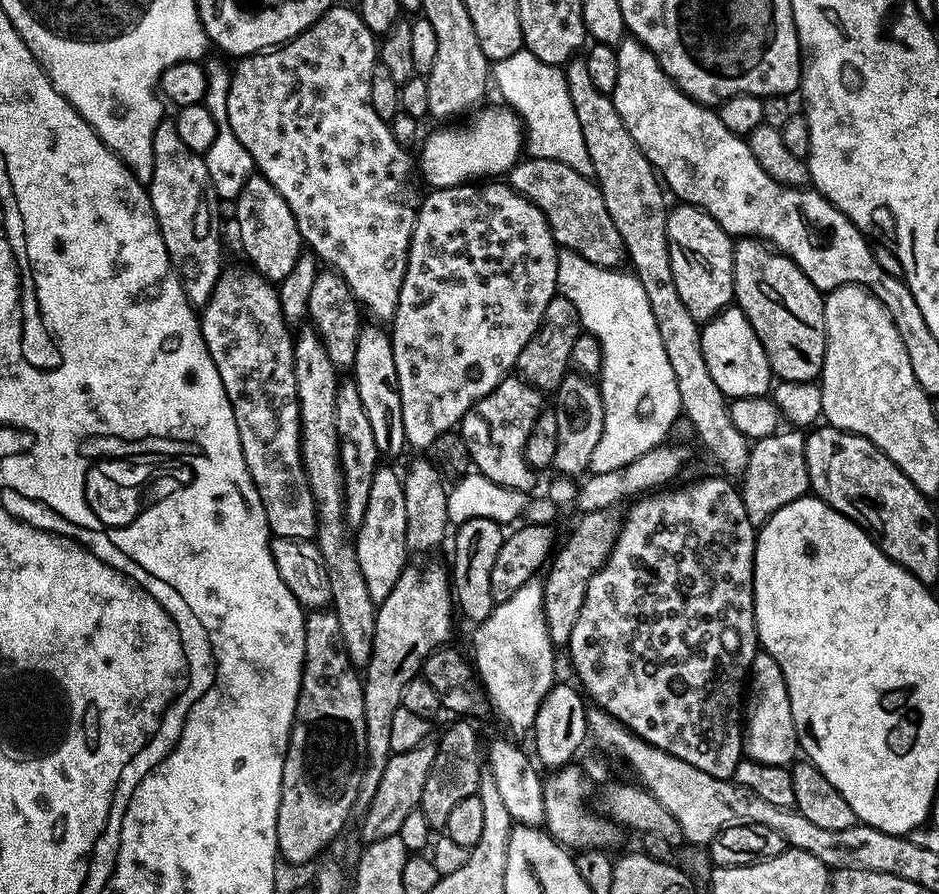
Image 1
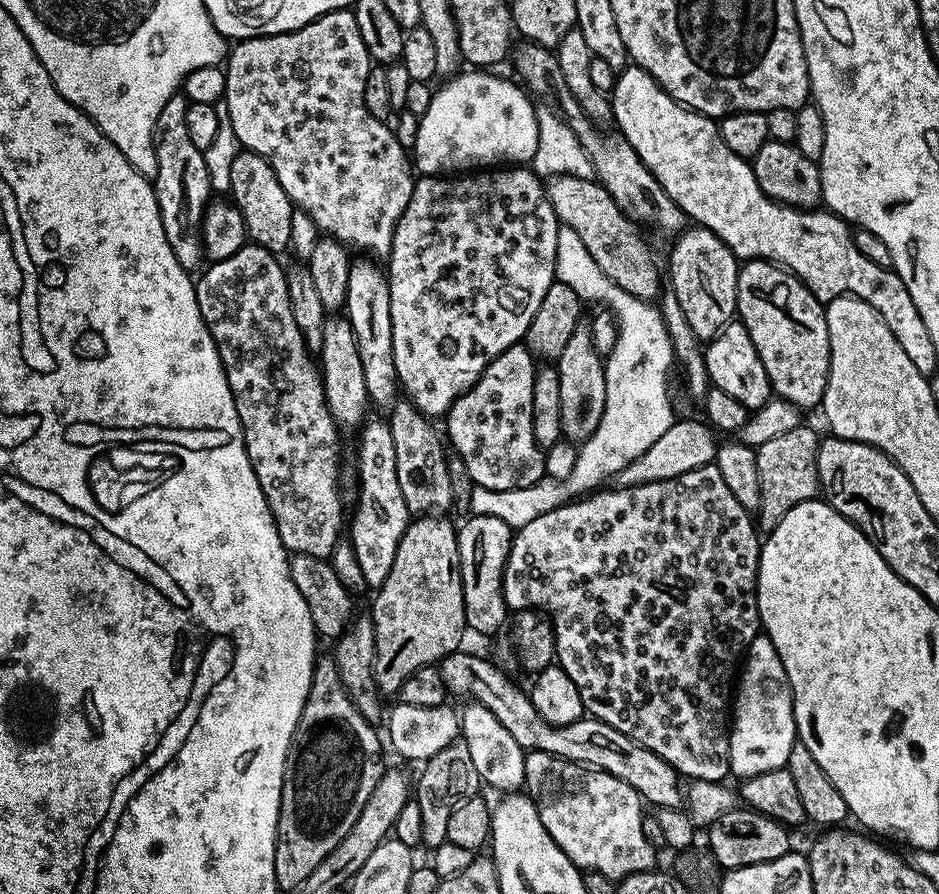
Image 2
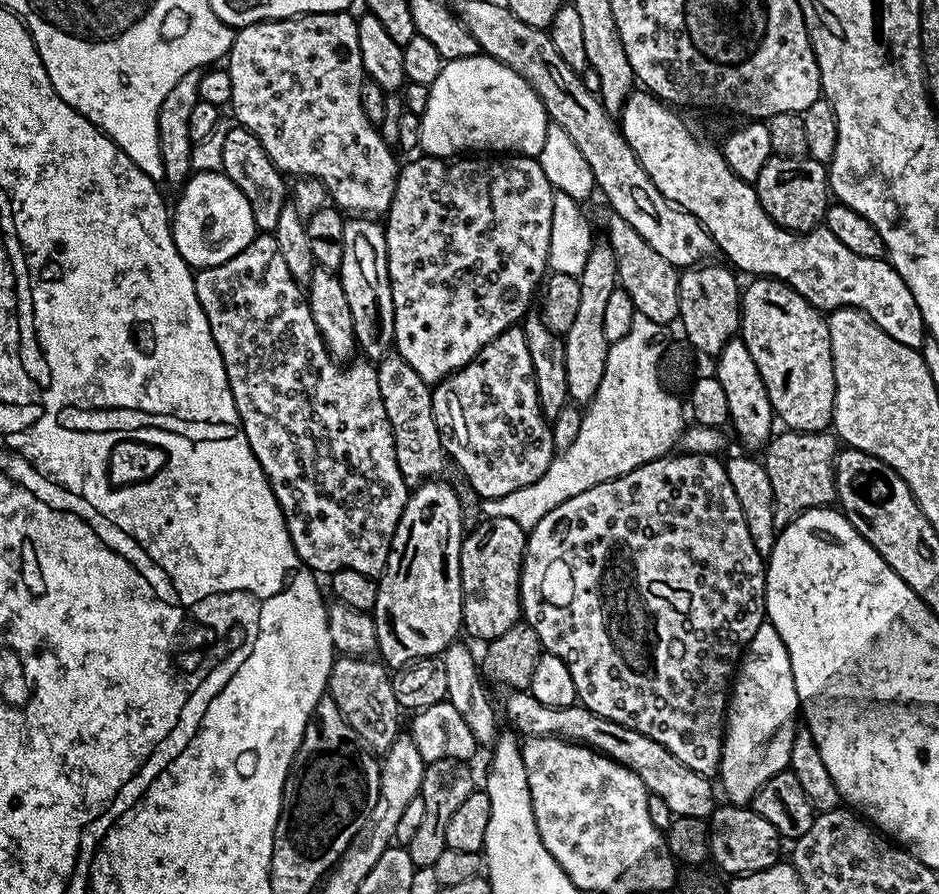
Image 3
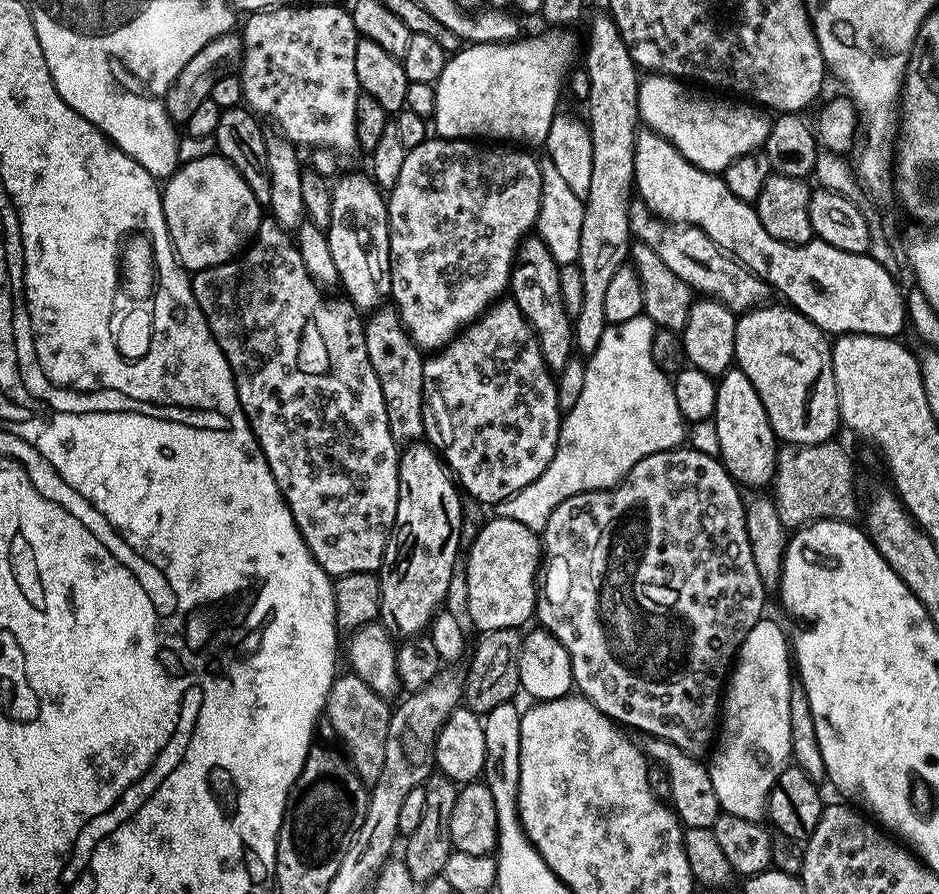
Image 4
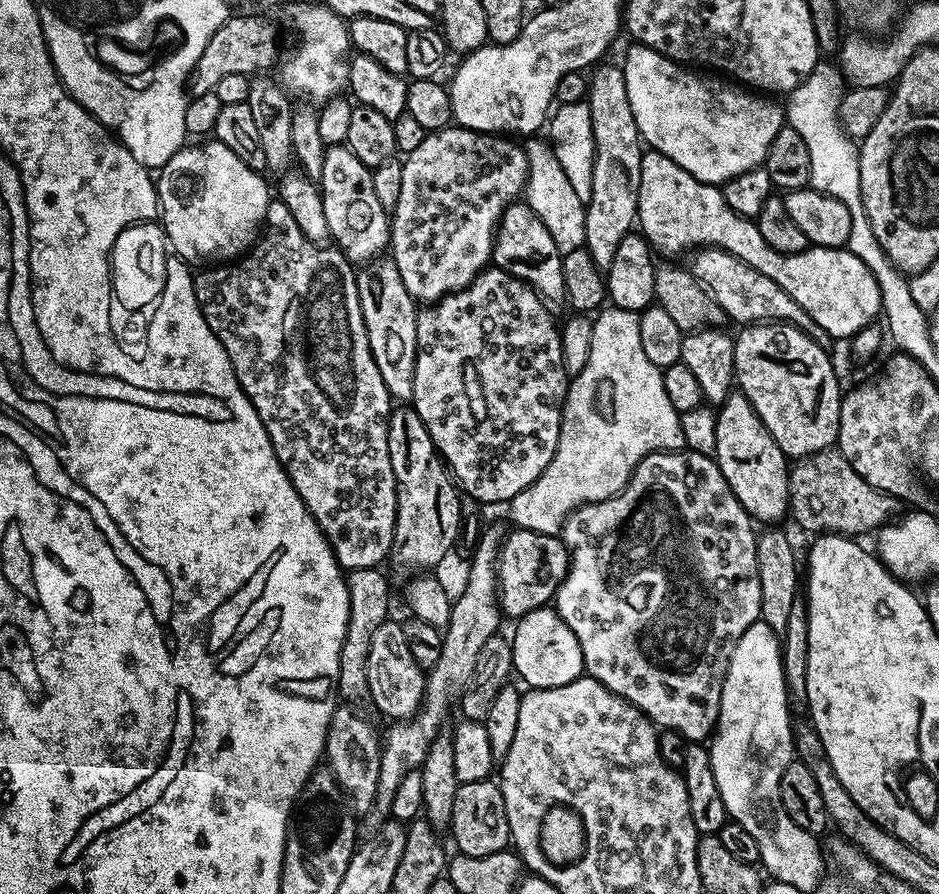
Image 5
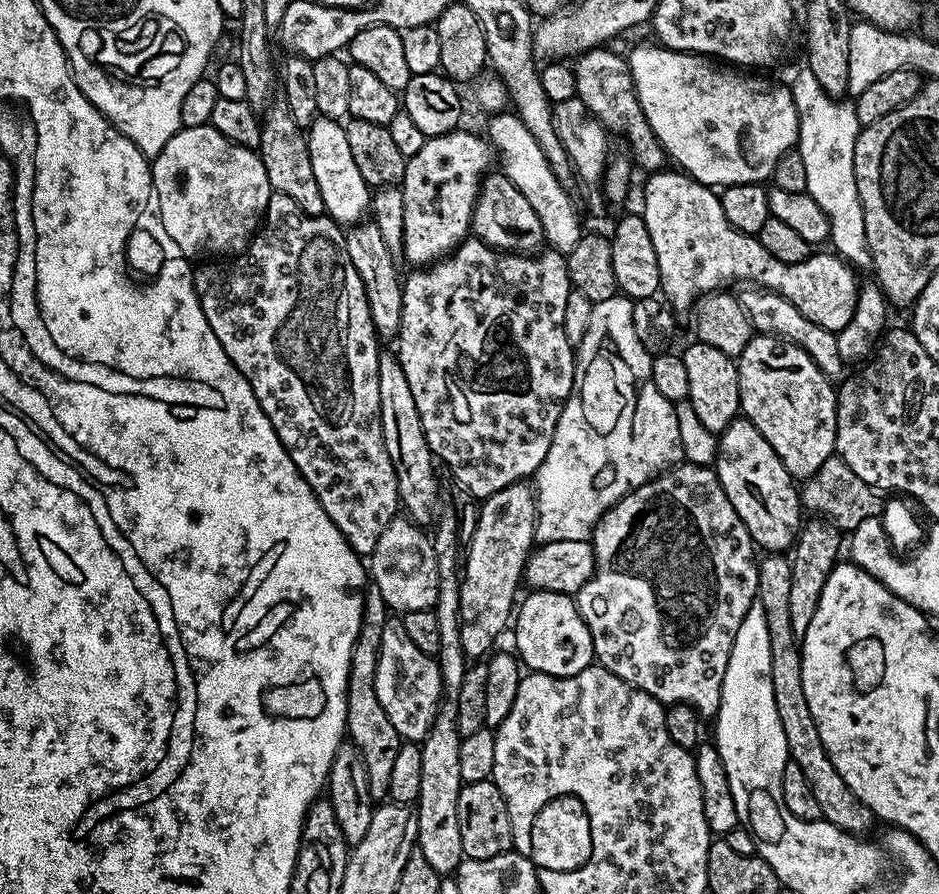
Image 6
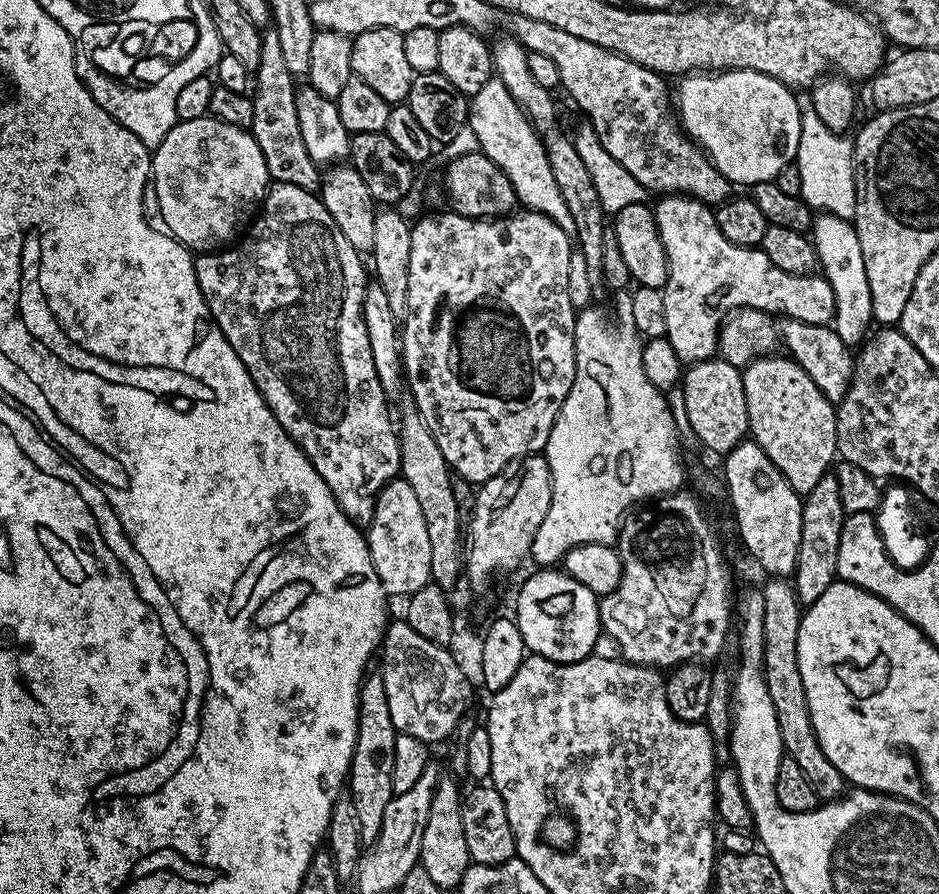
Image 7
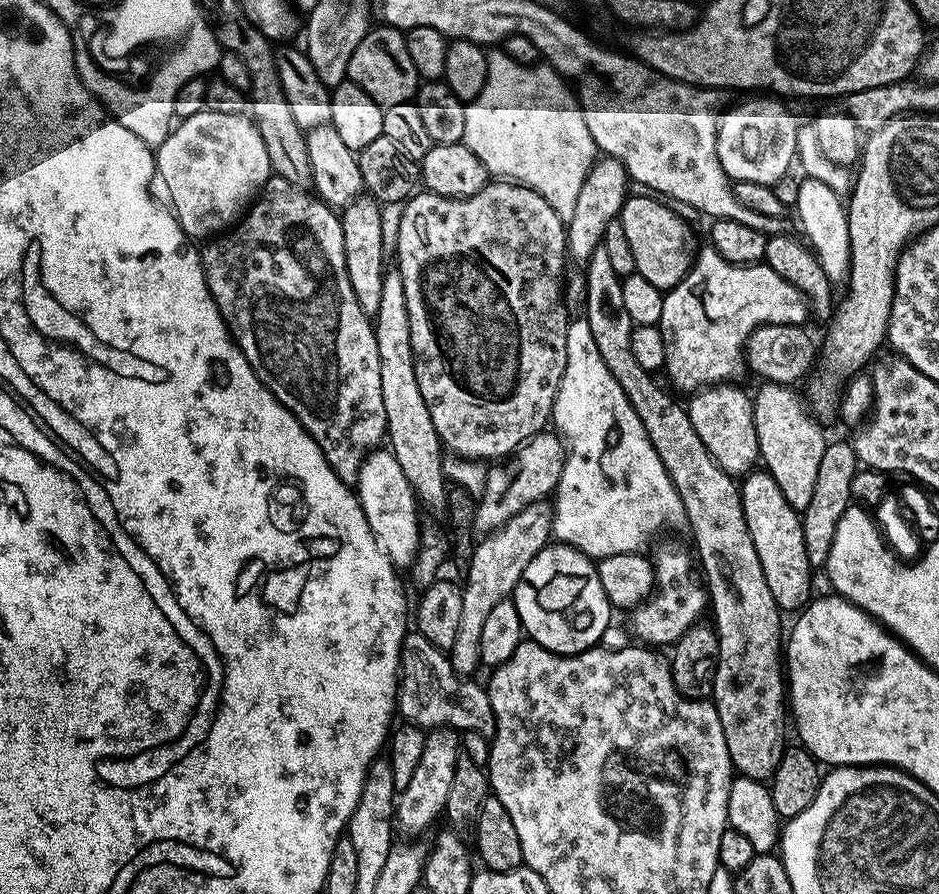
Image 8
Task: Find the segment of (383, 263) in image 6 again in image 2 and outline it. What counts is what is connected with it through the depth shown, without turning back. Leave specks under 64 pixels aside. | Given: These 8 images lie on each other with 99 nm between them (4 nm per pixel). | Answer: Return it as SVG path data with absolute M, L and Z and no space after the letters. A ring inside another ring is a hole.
M407 398L397 399L390 409L390 427L394 438L394 462L398 466L398 487L413 517L447 513L452 504L452 472L448 469L445 441L436 437L431 419ZM444 443L444 444L443 444Z

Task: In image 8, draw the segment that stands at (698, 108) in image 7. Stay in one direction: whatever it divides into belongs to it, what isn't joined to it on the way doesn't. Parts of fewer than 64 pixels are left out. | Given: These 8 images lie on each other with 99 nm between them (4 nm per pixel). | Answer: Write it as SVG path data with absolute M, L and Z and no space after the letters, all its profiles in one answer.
M760 98L764 100L748 100L744 108L732 108L720 117L718 126L718 142L716 143L716 157L720 159L720 171L725 177L729 176L732 182L745 180L746 182L762 182L776 184L786 175L789 175L791 166L797 159L796 142L798 127L796 120L783 108L781 101L776 98Z

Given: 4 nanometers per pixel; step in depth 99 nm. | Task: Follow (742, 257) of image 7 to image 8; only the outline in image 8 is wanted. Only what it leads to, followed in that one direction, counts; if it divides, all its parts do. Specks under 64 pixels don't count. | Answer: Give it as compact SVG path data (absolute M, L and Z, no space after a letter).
M711 246L695 253L692 268L686 274L678 286L667 289L664 292L662 302L662 318L659 322L659 330L662 334L662 342L666 346L666 362L663 371L668 372L668 380L671 387L677 393L691 394L702 388L714 384L732 382L736 375L746 368L744 359L744 347L755 328L761 328L767 324L799 324L809 319L810 305L805 296L782 274L770 270L770 266L763 262L759 264L731 264L718 254L718 250Z

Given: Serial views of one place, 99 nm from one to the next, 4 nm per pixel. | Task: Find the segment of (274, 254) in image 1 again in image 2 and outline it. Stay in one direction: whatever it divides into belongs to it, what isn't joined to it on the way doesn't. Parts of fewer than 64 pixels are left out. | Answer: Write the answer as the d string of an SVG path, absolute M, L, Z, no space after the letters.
M240 150L231 163L228 192L231 203L235 204L242 214L247 239L273 254L287 253L291 242L291 216L294 205L286 190L282 190L282 182L278 182L278 174L274 174L270 162L258 154Z

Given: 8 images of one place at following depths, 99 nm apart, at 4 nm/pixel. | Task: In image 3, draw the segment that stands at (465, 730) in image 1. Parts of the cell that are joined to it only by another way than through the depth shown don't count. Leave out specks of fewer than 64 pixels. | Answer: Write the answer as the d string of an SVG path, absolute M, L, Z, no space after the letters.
M439 760L433 764L424 765L419 794L423 803L422 822L414 838L410 838L406 846L417 868L434 866L439 856L447 850L446 826L450 823L450 817L456 813L458 806L462 806L462 802L466 802L466 798L470 798L474 790L472 772L468 767L467 763L458 760Z

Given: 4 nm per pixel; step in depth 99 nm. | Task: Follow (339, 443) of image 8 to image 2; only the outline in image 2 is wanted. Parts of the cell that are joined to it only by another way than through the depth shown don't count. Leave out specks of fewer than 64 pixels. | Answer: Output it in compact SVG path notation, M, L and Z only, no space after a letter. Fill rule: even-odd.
M248 242L239 248L230 258L217 260L209 263L203 269L204 277L195 281L196 301L202 310L202 318L214 338L214 346L220 355L220 361L224 367L224 373L228 379L228 385L234 398L234 406L238 410L240 425L244 431L244 445L248 451L248 457L252 463L254 474L258 478L258 486L262 486L262 494L272 511L274 522L278 526L278 534L282 538L285 548L289 553L302 553L306 555L331 557L332 549L338 543L336 535L340 532L340 519L346 511L340 495L340 473L342 462L340 462L340 436L341 429L336 427L334 418L328 409L328 403L324 397L324 381L320 379L320 369L313 353L309 352L308 344L304 341L302 330L298 330L298 322L294 322L294 310L290 310L290 294L288 293L288 277L285 265L279 264L277 257L262 246ZM369 419L359 429L360 466L358 481L360 492L352 516L350 543L356 551L356 561L362 566L364 583L369 589L380 588L394 566L394 554L398 554L398 542L410 523L406 498L398 487L398 466L394 462L394 438L391 427L380 420Z

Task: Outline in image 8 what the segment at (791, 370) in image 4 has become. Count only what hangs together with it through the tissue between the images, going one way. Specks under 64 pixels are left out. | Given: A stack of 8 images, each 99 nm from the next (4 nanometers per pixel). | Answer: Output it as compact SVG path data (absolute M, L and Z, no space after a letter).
M786 384L759 385L761 388L754 392L752 409L754 410L754 422L758 430L758 446L760 447L760 460L763 467L778 482L778 490L786 497L786 502L795 512L803 513L806 506L810 506L810 497L814 495L814 481L818 478L818 465L822 462L822 454L826 450L829 441L824 437L824 428L819 419L810 411L805 397L796 393L795 387Z

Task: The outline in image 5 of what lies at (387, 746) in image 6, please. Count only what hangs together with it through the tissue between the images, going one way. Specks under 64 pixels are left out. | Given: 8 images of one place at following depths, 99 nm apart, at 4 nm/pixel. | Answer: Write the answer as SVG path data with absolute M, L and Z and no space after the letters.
M354 568L347 573L348 593L350 594L350 614L346 622L346 634L340 651L340 674L338 692L344 696L368 696L367 656L370 652L371 639L378 626L389 619L388 603L392 592L388 589L388 580L380 568Z

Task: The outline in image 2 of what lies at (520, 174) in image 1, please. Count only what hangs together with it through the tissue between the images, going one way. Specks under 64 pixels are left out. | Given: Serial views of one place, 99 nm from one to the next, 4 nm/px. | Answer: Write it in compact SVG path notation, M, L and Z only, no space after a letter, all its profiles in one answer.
M554 176L547 181L546 187L548 200L554 206L557 220L563 227L574 230L574 234L578 234L578 238L582 238L582 246L586 246L586 250L590 250L590 258L594 258L594 262L598 262L598 270L602 270L602 274L606 274L606 278L610 278L610 282L622 286L622 290L626 290L626 294L634 294L634 298L642 298L649 302L655 301L661 295L661 265L660 268L656 265L656 260L652 257L647 242L640 237L639 230L641 231L641 229L618 207L614 198L610 198L608 191L599 182L573 176Z

